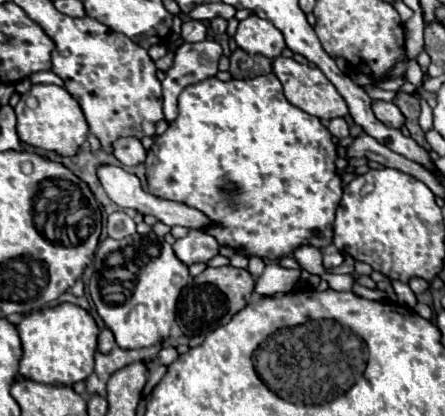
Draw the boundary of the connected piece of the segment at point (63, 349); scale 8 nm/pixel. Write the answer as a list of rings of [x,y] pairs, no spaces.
[[[64,302],[54,308],[30,312],[22,318],[16,330],[22,340],[20,376],[42,384],[72,386],[74,382],[86,380],[92,374],[98,326],[84,308]]]

